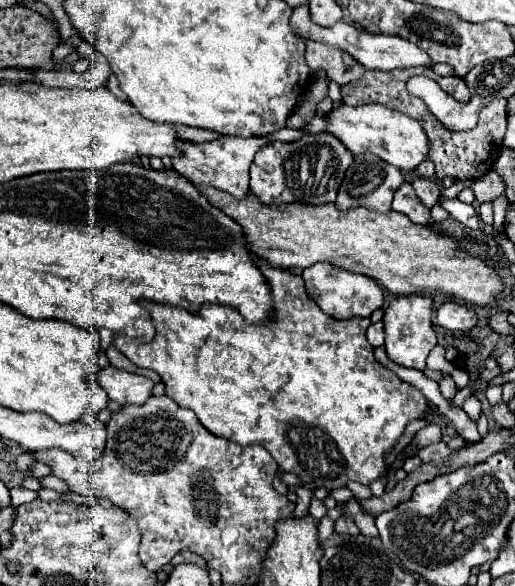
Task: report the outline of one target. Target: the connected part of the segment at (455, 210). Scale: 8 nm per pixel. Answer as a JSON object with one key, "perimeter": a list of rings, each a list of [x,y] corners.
{"perimeter":[[[439,198],[440,205],[443,205],[444,209],[455,217],[459,219],[465,227],[469,229],[477,230],[480,229],[482,225],[479,226],[479,219],[477,217],[477,211],[473,205],[469,205],[459,201],[457,198],[454,199],[443,199]]]}

